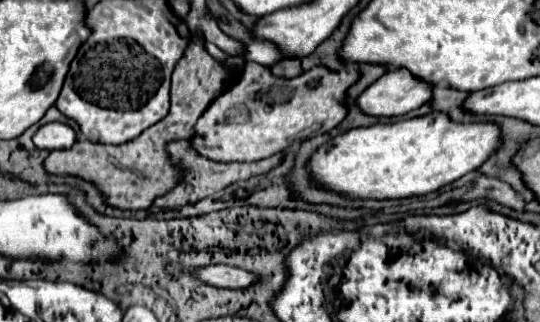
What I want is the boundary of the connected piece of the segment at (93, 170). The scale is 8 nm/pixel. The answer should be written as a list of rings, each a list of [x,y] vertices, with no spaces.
[[[194,38],[172,74],[172,106],[164,120],[160,120],[156,126],[150,126],[144,134],[140,134],[140,138],[136,138],[136,142],[128,142],[124,146],[94,146],[82,140],[70,150],[54,150],[44,160],[44,170],[48,174],[68,174],[92,182],[100,190],[104,202],[112,208],[146,210],[152,206],[154,198],[172,190],[180,178],[166,158],[166,142],[178,138],[188,140],[200,114],[218,94],[222,94],[228,84],[230,74],[206,52],[206,48],[200,44],[200,38]]]

